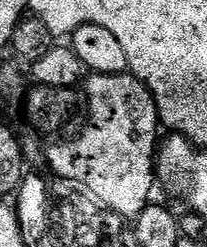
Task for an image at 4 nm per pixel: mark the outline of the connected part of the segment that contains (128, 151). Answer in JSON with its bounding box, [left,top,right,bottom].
[46,71,160,219]

